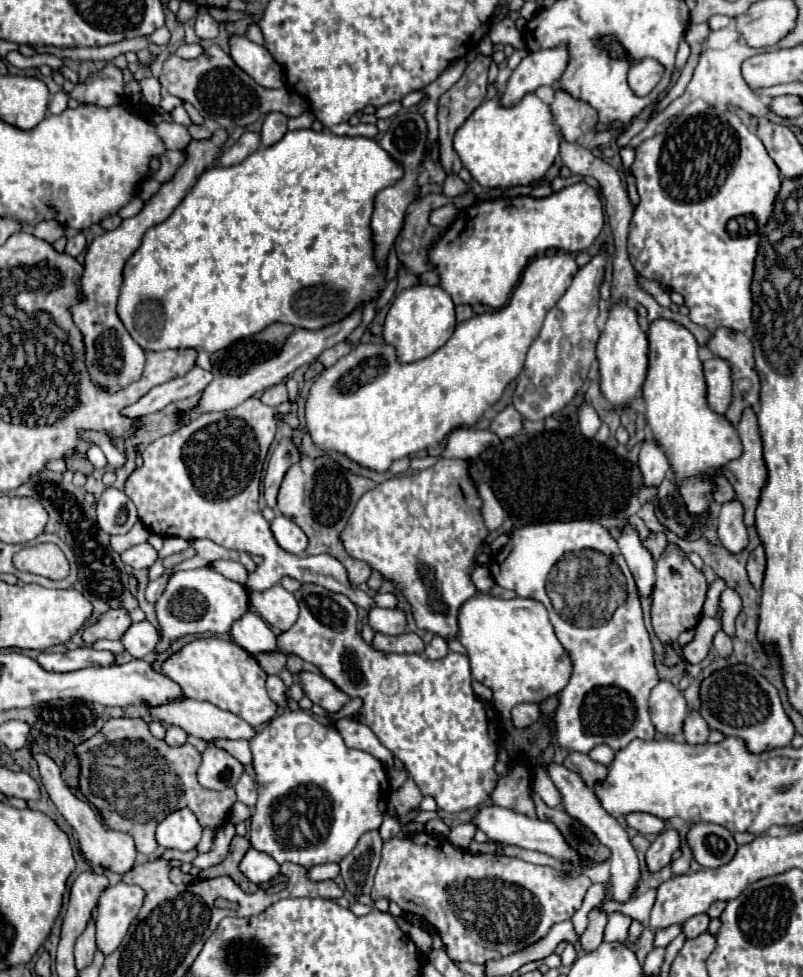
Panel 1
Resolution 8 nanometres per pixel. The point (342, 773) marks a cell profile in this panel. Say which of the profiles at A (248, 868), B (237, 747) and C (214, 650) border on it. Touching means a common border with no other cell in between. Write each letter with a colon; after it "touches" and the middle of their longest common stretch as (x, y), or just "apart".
A: touches (267, 853)
B: touches (251, 752)
C: touches (267, 723)

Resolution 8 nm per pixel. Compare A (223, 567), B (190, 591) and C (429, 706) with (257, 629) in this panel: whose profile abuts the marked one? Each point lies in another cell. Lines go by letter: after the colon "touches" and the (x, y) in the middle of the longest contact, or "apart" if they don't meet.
A: apart
B: touches (236, 620)
C: touches (275, 641)

